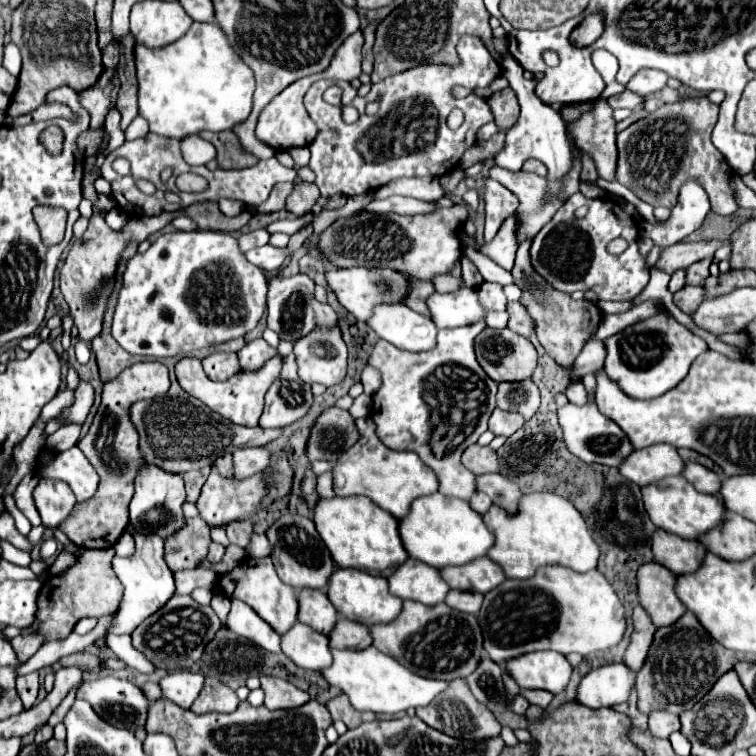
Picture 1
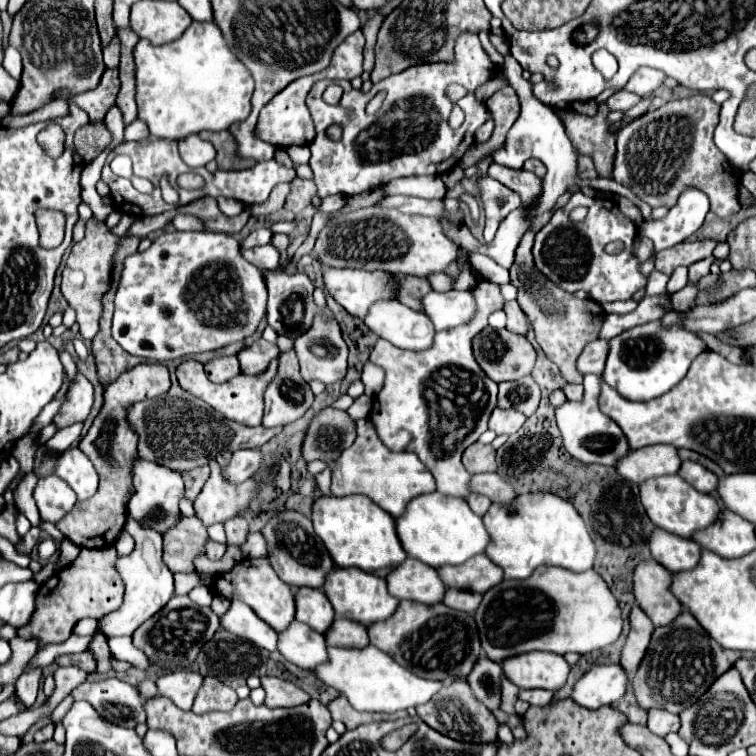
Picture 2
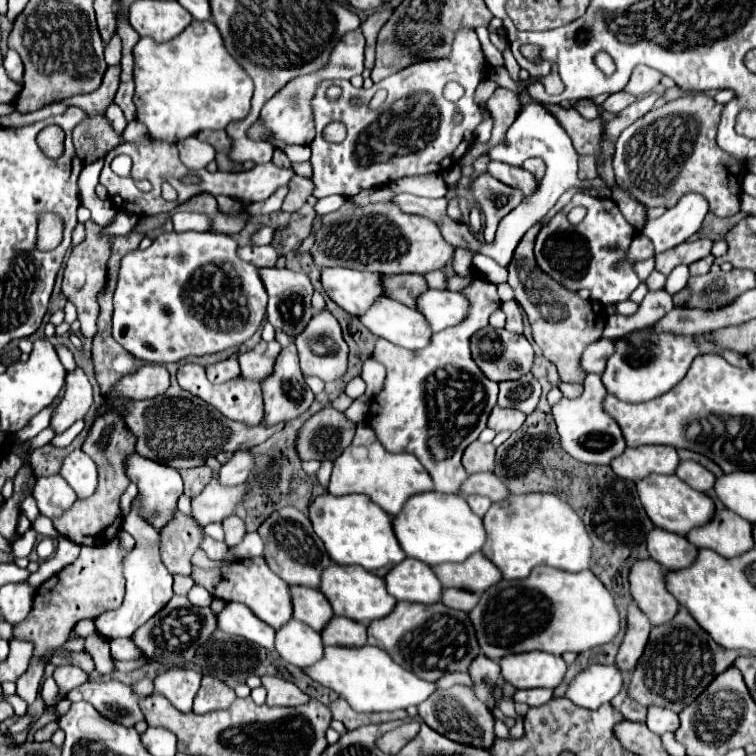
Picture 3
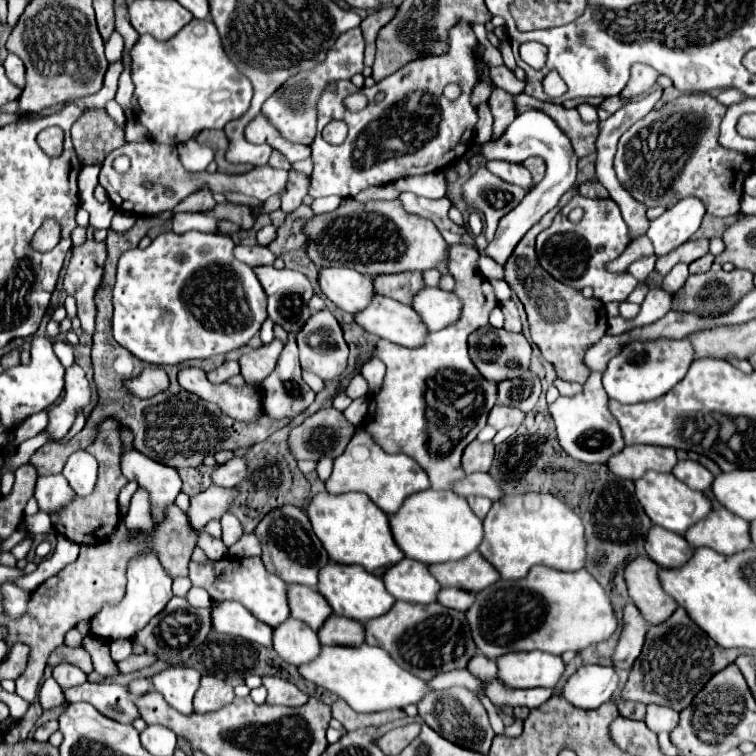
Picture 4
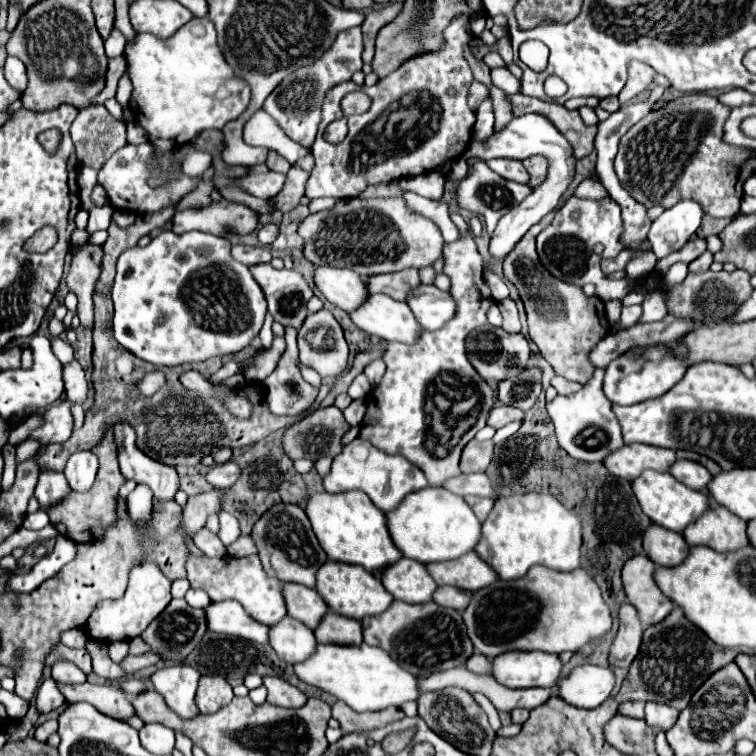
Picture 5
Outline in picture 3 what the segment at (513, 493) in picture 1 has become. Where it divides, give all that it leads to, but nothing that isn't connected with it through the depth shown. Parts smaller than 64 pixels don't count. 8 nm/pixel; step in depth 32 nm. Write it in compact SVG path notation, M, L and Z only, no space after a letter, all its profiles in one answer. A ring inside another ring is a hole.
M486 472L486 474L470 474L468 480L464 480L464 488L460 488L460 494L480 494L488 496L492 502L502 502L508 498L510 492L500 478L492 476L492 472Z

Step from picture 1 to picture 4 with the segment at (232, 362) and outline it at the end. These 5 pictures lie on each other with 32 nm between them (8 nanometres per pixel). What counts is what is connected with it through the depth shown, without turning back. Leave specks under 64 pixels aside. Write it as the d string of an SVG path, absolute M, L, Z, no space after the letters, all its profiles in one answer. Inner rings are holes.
M236 360L224 361L219 367L210 371L207 378L212 384L226 382L235 375L240 374L240 366Z

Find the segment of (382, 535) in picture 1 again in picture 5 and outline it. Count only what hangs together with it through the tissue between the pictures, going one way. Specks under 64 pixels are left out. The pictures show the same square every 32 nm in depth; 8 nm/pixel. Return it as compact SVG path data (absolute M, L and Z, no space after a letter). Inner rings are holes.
M360 490L340 494L312 494L306 504L306 516L310 518L312 530L330 560L358 564L368 572L378 572L402 558L400 550L390 540L384 512L380 512Z

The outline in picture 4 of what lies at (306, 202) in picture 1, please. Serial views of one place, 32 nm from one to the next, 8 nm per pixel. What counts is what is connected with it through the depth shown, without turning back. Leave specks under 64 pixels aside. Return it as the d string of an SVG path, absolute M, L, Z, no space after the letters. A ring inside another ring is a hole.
M290 170L288 176L288 184L284 188L284 194L280 196L280 210L282 212L294 212L304 196L308 194L308 186L310 186L310 178L298 170Z

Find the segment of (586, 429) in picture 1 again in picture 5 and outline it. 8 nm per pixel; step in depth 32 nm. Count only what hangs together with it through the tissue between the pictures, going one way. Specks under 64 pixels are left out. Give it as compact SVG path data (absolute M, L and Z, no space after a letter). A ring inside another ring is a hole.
M596 370L592 380L582 386L576 394L556 396L546 402L546 412L554 424L558 444L576 460L582 462L602 462L610 452L622 448L621 426L612 412L612 404L602 392L604 370Z

